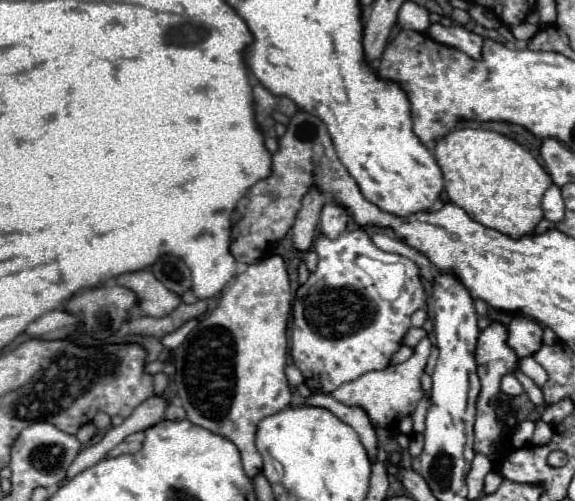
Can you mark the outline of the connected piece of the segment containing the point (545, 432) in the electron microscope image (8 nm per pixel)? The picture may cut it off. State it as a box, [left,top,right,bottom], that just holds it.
[532,422,552,444]

